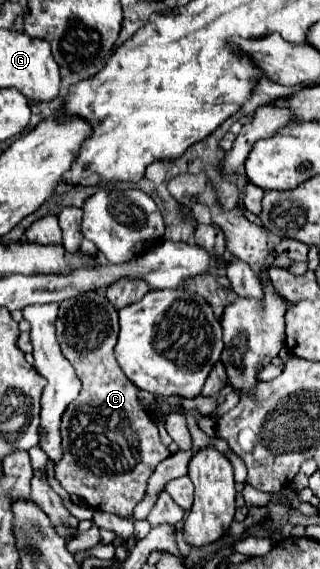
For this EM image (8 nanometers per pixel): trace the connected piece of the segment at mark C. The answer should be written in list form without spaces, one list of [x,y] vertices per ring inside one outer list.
[[[98,291],[64,299],[56,321],[56,337],[64,357],[82,381],[78,399],[62,415],[64,457],[54,467],[56,479],[70,495],[78,495],[90,507],[130,517],[146,491],[148,477],[170,451],[160,443],[158,425],[138,399],[140,389],[116,365],[112,351],[118,339],[118,309]]]

